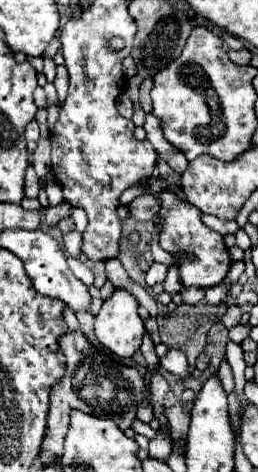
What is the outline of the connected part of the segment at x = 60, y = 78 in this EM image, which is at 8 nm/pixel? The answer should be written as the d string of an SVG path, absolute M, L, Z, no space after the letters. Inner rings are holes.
M56 66L56 80L54 80L54 86L58 90L58 100L62 104L62 100L66 98L66 92L68 92L68 70L64 66Z

